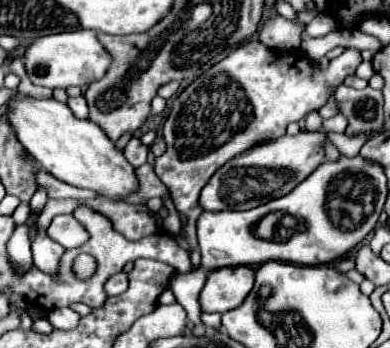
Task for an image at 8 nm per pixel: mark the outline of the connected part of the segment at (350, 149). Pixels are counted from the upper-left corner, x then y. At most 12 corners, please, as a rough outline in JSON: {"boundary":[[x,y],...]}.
{"boundary":[[328,133],[344,157],[356,157],[368,137]]}

